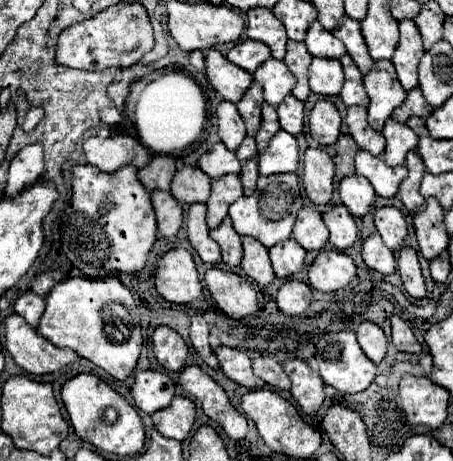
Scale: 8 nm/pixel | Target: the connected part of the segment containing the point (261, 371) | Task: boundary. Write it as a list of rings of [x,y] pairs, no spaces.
[[[257,357],[253,361],[253,373],[257,377],[261,377],[267,385],[271,387],[277,387],[277,389],[291,389],[291,381],[289,377],[285,375],[283,367],[271,359],[271,357]]]

